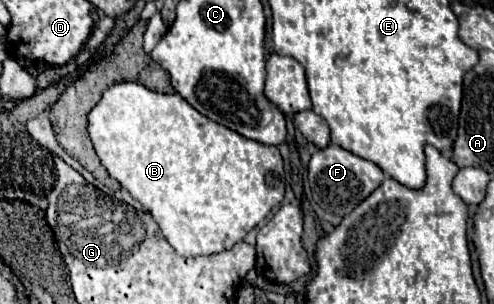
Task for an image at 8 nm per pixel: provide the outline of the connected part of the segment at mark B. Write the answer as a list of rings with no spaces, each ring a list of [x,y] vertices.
[[[125,84],[109,86],[97,106],[87,114],[93,148],[109,176],[151,212],[165,240],[179,256],[209,256],[229,250],[275,208],[285,194],[283,160],[277,146],[249,140],[199,114],[179,94],[159,94],[143,86],[135,88],[135,100],[127,100]]]

